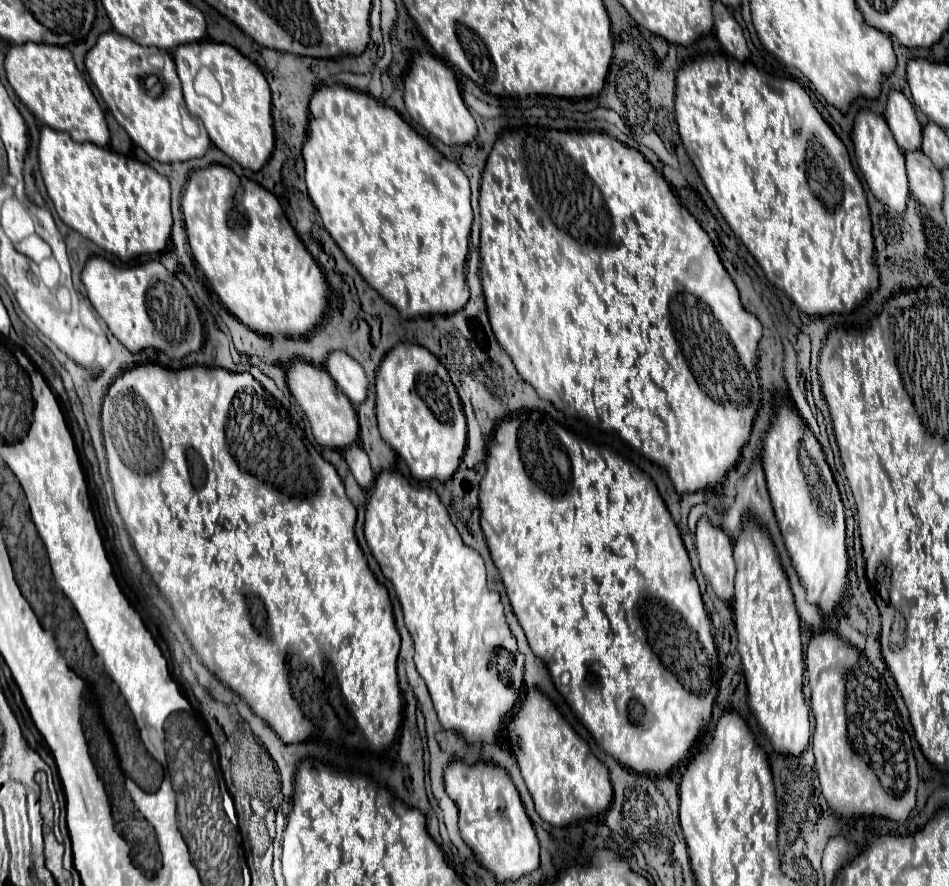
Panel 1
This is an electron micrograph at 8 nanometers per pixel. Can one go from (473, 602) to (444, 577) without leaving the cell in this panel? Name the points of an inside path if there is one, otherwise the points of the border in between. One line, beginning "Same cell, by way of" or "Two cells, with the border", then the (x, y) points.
Same cell, by way of (457, 587)

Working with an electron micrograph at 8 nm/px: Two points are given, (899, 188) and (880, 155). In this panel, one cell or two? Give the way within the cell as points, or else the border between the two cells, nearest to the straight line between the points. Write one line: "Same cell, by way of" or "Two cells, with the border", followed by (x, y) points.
Same cell, by way of (891, 173)

